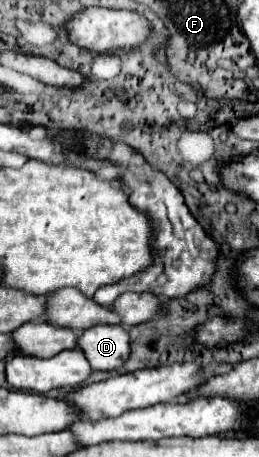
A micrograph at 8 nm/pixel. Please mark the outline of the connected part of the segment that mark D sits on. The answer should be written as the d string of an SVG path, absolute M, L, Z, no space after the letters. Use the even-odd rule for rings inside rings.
M98 325L78 337L78 347L84 351L92 369L114 371L130 359L130 341L124 327Z

